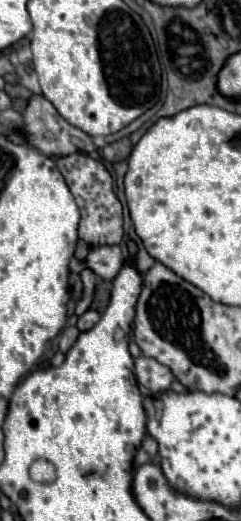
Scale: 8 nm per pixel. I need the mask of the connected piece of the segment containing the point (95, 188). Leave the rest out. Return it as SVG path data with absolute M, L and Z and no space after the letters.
M83 152L63 156L63 158L53 158L53 160L57 162L61 174L65 176L67 186L79 206L79 212L81 212L79 238L85 240L89 246L119 245L124 235L123 208L113 192L111 174L105 170L105 166Z

